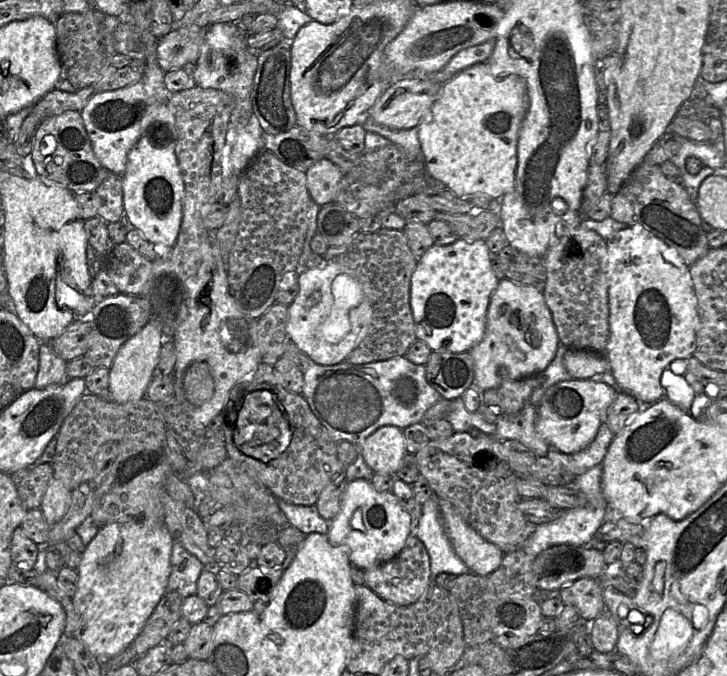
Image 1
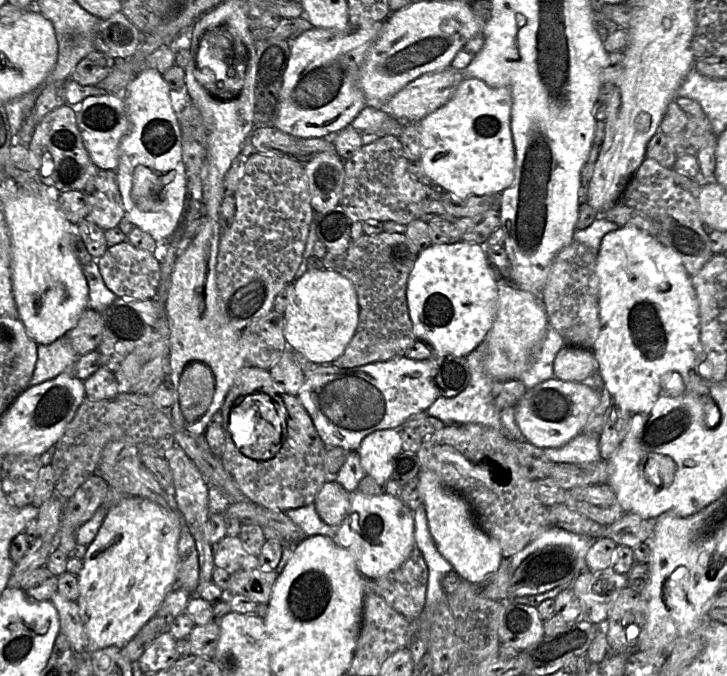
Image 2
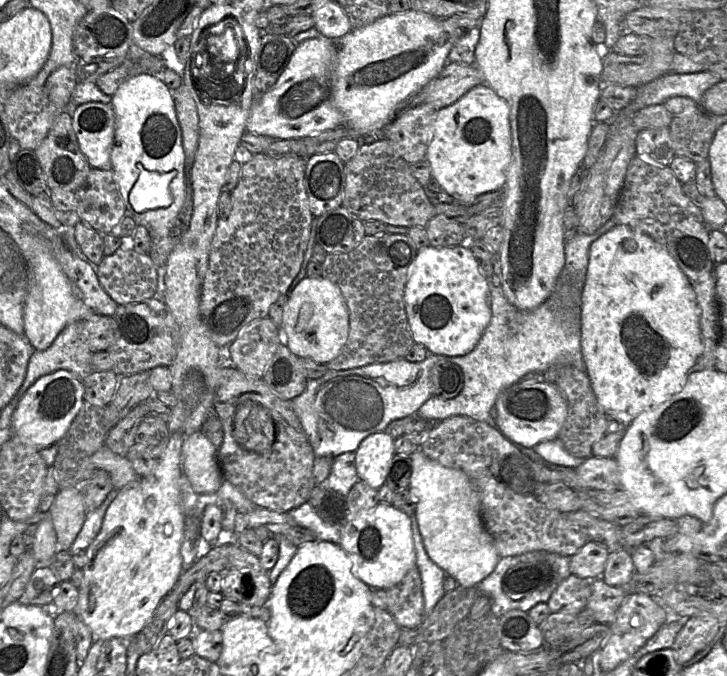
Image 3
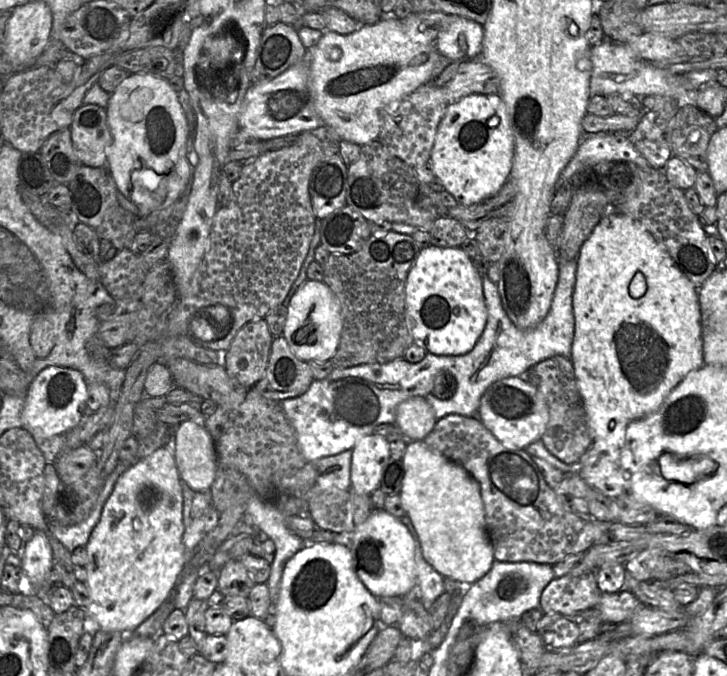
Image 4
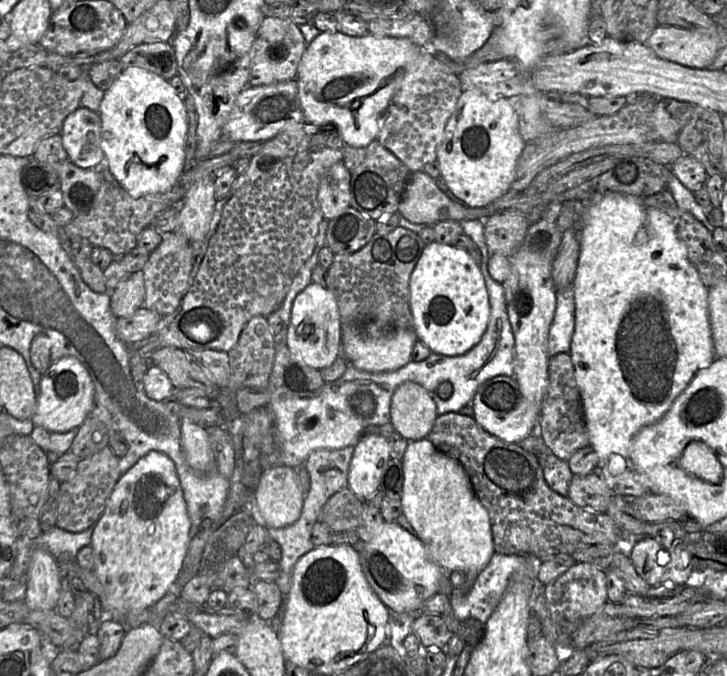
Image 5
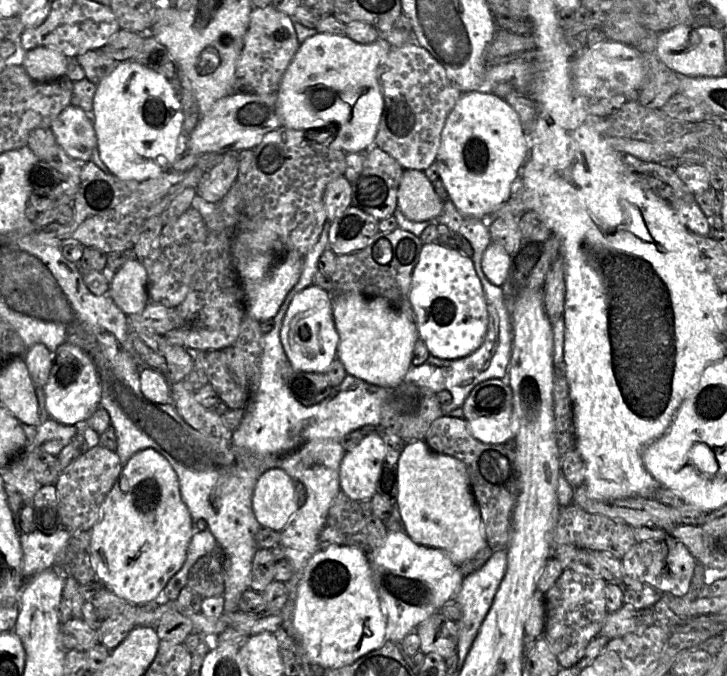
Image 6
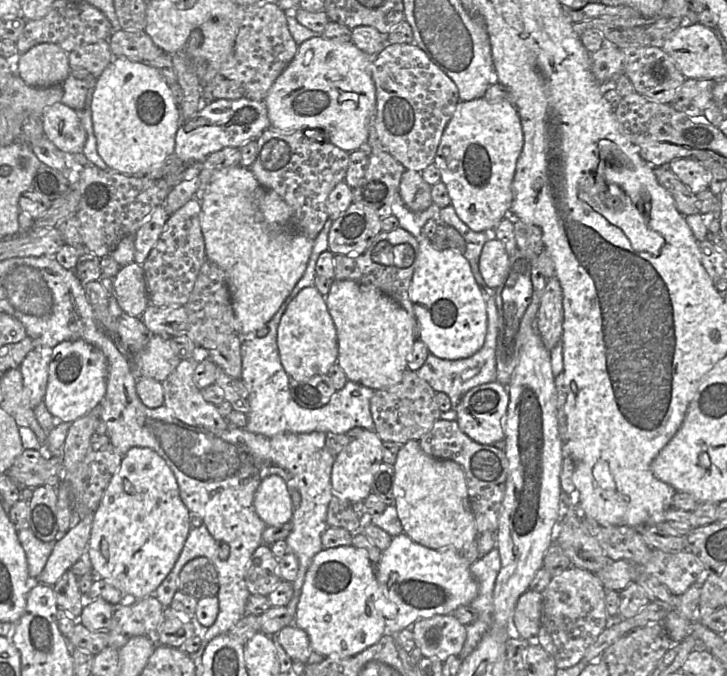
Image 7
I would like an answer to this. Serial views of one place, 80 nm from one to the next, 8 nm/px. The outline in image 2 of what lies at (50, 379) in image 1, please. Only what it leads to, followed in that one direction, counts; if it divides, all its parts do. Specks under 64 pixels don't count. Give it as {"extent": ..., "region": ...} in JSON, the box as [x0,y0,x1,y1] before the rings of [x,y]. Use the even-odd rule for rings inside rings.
{"extent":[29,335,78,387],"region":[[[67,335],[51,344],[38,345],[37,361],[29,387],[53,379],[62,373],[73,374],[78,357]]]}

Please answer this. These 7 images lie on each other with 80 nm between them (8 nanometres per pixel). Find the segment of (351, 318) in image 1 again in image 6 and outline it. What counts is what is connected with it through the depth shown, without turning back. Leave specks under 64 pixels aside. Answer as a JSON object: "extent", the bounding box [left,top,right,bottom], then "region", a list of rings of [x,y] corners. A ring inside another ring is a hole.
{"extent":[280,285,339,373],"region":[[[310,285],[291,300],[283,319],[280,340],[291,367],[296,371],[323,373],[338,359],[339,334],[333,319],[332,294]]]}

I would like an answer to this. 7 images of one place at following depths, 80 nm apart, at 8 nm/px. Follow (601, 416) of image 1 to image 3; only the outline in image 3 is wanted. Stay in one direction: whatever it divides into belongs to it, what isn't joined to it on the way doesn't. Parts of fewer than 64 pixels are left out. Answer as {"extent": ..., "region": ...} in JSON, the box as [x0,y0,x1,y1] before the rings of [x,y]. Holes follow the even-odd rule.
{"extent":[494,378,567,448],"region":[[[523,378],[504,389],[494,406],[494,425],[518,447],[533,448],[542,441],[557,439],[567,416],[567,403],[559,390],[539,378]]]}

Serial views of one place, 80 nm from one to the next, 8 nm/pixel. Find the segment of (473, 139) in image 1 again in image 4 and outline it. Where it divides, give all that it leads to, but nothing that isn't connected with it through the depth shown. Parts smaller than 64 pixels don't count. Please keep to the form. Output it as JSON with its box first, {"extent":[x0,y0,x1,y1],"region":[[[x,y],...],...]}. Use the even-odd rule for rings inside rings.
{"extent":[430,94,514,205],"region":[[[470,94],[450,104],[437,130],[430,160],[435,176],[459,204],[475,205],[499,192],[511,175],[514,133],[499,94]]]}

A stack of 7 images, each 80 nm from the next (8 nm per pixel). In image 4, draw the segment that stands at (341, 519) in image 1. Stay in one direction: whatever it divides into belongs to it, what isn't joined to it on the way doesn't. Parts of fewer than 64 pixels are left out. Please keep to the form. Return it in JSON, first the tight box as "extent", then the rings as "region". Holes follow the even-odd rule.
{"extent":[349,510,418,597],"region":[[[376,510],[364,523],[355,526],[349,549],[359,579],[374,596],[402,597],[418,584],[415,540],[401,520],[385,510]]]}

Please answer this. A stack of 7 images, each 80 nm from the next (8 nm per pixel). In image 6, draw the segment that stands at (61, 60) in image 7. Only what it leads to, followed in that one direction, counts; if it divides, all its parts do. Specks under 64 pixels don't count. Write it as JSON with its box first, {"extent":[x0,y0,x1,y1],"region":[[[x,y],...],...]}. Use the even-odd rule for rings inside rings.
{"extent":[21,47,68,82],"region":[[[37,47],[21,55],[21,65],[35,82],[49,82],[66,77],[68,58],[50,47]]]}

